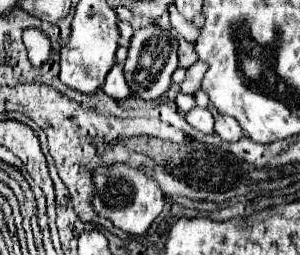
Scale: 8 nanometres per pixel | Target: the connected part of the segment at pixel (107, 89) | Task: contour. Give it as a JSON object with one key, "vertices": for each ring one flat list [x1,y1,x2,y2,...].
{"vertices":[[115,64,115,66,111,68,111,72,109,72,105,84,101,86,101,90,103,90,107,96,111,96,111,98,115,98,115,100,119,100,119,102,129,100,131,92,129,92,129,86,127,86,127,82,125,82,123,68,121,68,119,64]]}

